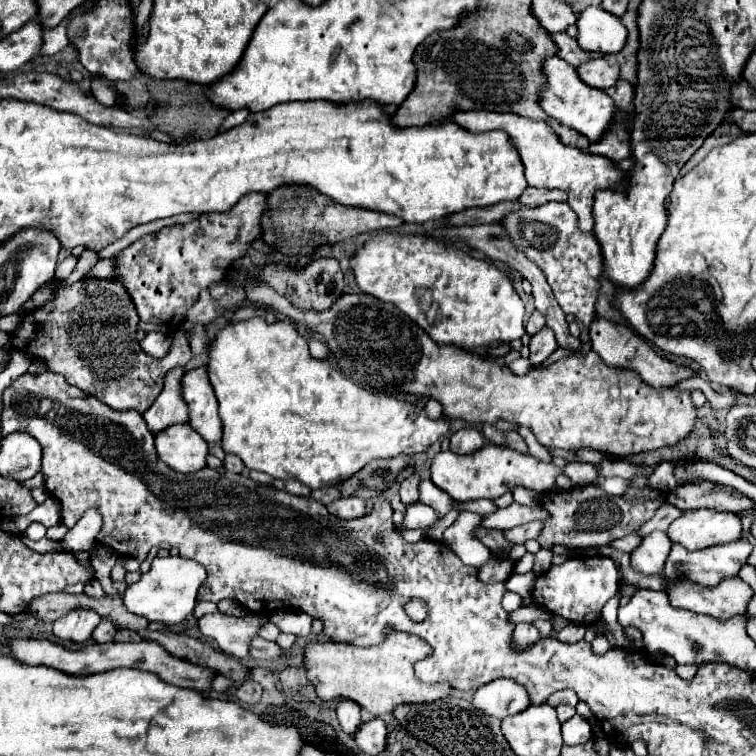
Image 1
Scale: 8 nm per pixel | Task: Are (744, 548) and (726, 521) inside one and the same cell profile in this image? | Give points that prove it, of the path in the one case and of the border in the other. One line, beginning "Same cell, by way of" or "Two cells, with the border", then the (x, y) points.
Two cells, with the border (673, 543), (680, 544), (680, 546), (689, 551), (698, 551), (704, 548), (719, 546), (720, 544), (733, 543), (733, 541), (741, 539)

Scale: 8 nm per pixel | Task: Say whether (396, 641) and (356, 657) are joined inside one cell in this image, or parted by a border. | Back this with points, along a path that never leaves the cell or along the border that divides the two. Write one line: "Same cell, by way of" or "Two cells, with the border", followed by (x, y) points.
Same cell, by way of (376, 652)

